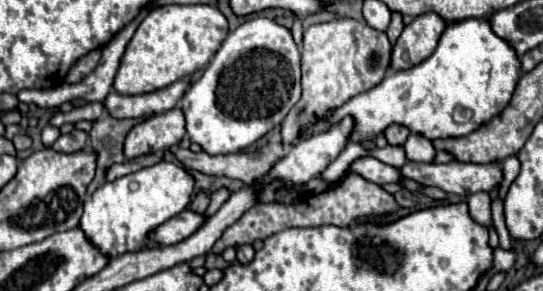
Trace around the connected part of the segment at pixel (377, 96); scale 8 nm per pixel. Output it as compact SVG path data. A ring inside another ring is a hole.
M489 17L459 19L445 27L431 57L411 69L391 69L377 87L353 97L349 103L335 109L331 117L315 121L309 135L327 131L345 115L353 115L355 131L351 141L355 143L375 141L391 123L405 125L411 133L425 135L431 141L463 137L505 109L519 75L521 61L517 53L505 39L493 33Z

